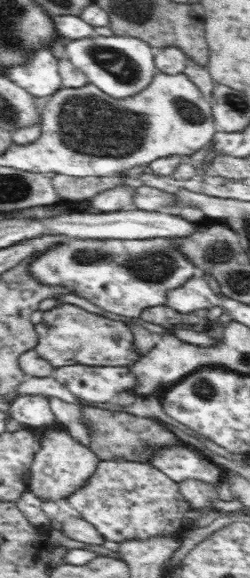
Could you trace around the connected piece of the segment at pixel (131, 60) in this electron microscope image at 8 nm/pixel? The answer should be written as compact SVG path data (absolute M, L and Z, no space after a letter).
M97 36L87 39L66 40L64 57L87 76L89 84L115 99L134 96L146 88L158 73L154 50L148 43L131 36Z

